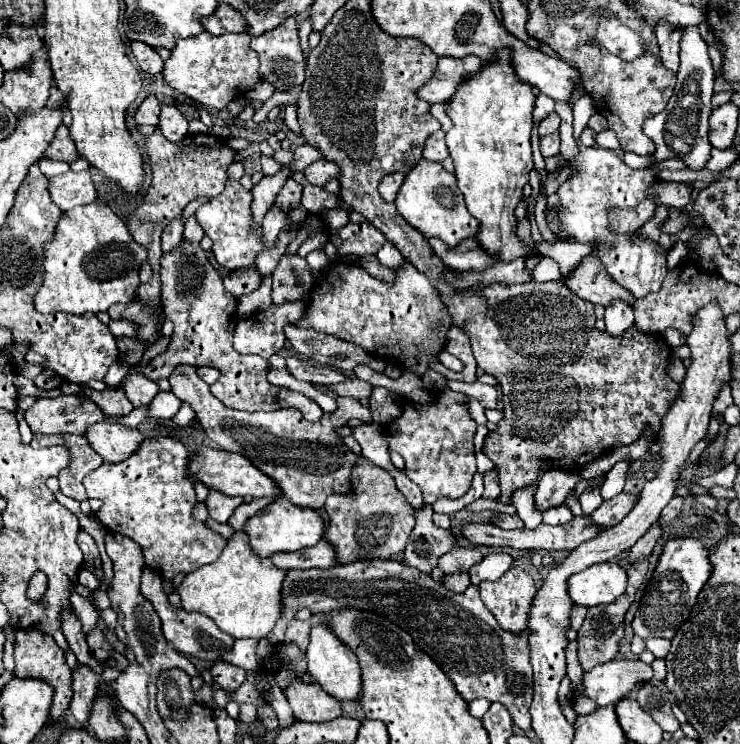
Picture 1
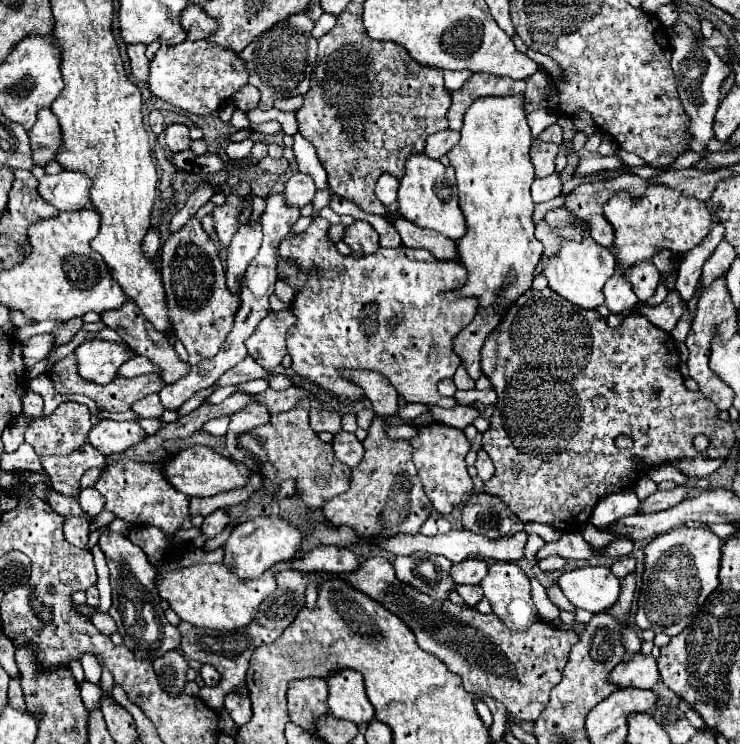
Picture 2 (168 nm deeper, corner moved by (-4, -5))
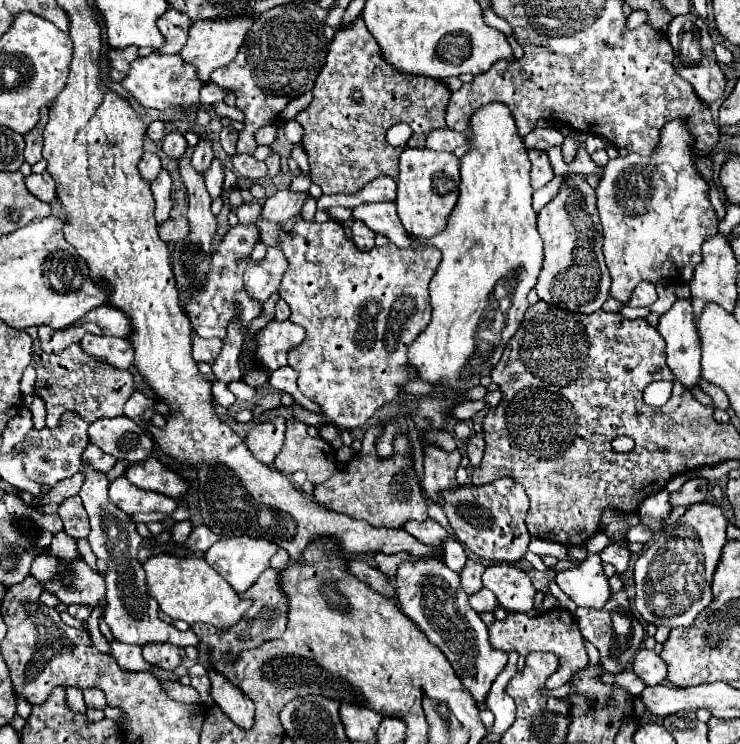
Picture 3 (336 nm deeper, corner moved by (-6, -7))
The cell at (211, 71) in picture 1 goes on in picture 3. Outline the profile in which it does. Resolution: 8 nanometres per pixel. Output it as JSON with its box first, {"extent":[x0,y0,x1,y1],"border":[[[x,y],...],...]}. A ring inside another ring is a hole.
{"extent":[120,52,202,108],"border":[[[152,52],[150,56],[136,58],[130,64],[130,70],[126,78],[120,82],[126,92],[130,92],[142,106],[146,108],[198,108],[198,96],[202,82],[196,76],[196,68],[180,60],[178,54],[166,56],[166,54],[156,54]]]}

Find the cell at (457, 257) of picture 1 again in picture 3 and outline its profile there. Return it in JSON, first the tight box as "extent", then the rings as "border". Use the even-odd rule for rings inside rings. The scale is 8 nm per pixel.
{"extent":[352,202,418,248],"border":[[[382,202],[382,204],[362,204],[352,210],[354,220],[362,220],[370,230],[384,234],[390,242],[398,244],[400,248],[416,248],[418,242],[412,242],[408,238],[408,232],[400,224],[396,204],[394,202]]]}

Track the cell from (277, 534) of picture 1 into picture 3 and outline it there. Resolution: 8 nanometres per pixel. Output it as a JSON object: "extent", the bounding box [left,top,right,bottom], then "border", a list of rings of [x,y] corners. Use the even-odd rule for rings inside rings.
{"extent":[204,536,276,592],"border":[[[228,536],[220,538],[210,550],[206,550],[204,560],[238,592],[246,592],[258,576],[270,566],[270,558],[276,554],[276,544],[264,538],[250,538],[250,536]]]}

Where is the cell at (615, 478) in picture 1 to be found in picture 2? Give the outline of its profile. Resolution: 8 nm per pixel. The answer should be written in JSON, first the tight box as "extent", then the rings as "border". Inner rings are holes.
{"extent":[590,490,640,526],"border":[[[620,490],[620,492],[612,492],[606,494],[602,498],[598,498],[590,522],[594,526],[608,526],[610,522],[616,522],[624,516],[636,514],[636,506],[640,504],[638,496],[634,494],[634,490]]]}

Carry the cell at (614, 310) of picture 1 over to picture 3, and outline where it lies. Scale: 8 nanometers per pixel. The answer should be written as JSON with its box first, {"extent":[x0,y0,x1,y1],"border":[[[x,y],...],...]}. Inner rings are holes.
{"extent":[596,118,718,302],"border":[[[676,118],[670,124],[666,124],[660,132],[660,142],[656,146],[656,152],[648,160],[644,156],[636,156],[636,152],[630,152],[624,158],[612,158],[604,170],[600,184],[596,188],[598,196],[598,212],[604,228],[604,258],[610,272],[610,296],[628,302],[632,290],[638,286],[638,282],[660,282],[662,278],[674,284],[686,284],[694,276],[694,268],[702,260],[700,246],[702,242],[718,232],[718,216],[710,204],[710,186],[702,178],[702,174],[696,170],[692,154],[692,134],[686,128],[686,118]]]}

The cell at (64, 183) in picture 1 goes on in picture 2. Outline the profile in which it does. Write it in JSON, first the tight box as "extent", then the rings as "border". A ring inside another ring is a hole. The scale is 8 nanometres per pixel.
{"extent":[38,172,90,212],"border":[[[62,172],[38,180],[40,196],[60,212],[76,212],[90,204],[90,178],[82,172]]]}

